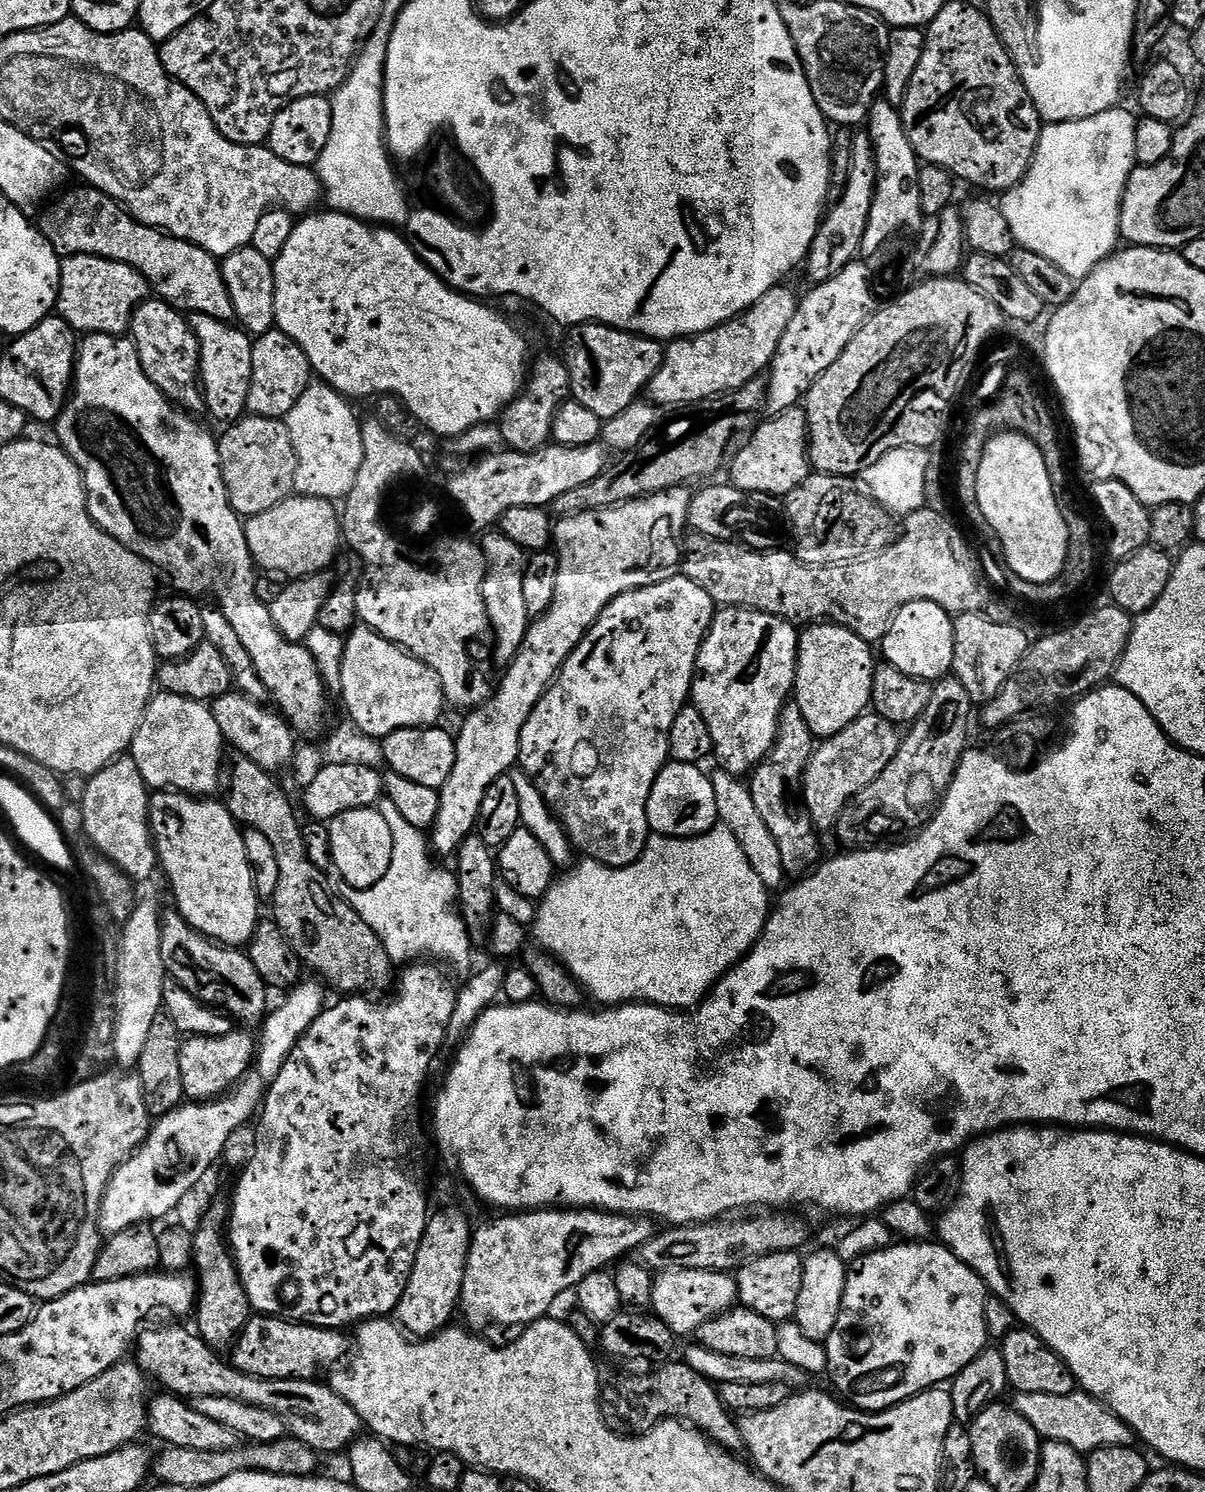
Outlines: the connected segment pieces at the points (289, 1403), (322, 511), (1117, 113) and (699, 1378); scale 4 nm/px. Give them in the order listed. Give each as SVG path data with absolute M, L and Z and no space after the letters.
M148 1328L139 1333L134 1345L134 1360L153 1381L161 1384L173 1396L189 1402L207 1396L226 1396L262 1410L270 1410L284 1420L284 1427L295 1439L316 1450L317 1453L345 1451L363 1431L363 1421L357 1411L327 1383L320 1380L267 1380L239 1372L231 1363L219 1360L217 1349L211 1348L195 1331L184 1328Z
M293 494L288 499L278 502L274 510L266 510L266 514L247 517L244 533L257 569L280 578L303 578L323 573L323 568L331 566L340 544L342 548L342 520L338 515L337 505L330 500L319 500L309 496Z
M1117 106L1106 110L1102 114L1094 114L1094 118L1082 118L1081 120L1062 122L1061 124L1045 123L1040 129L1036 153L1027 174L1025 174L1023 180L1016 187L1010 188L1007 192L1003 193L1002 199L999 201L1002 214L1006 214L1006 223L1009 224L1012 231L1013 241L1019 247L1030 250L1034 254L1042 254L1042 258L1050 258L1050 262L1054 262L1054 266L1059 266L1061 270L1066 270L1066 274L1070 274L1072 279L1077 282L1089 276L1101 262L1113 255L1118 248L1116 240L1119 241L1121 239L1120 211L1122 210L1122 202L1124 201L1124 191L1133 170L1138 167L1136 163L1136 125L1138 123L1138 116L1135 111L1133 112L1127 112L1124 106Z
M686 1363L668 1364L665 1368L656 1368L653 1372L640 1372L637 1376L612 1372L608 1380L606 1376L602 1400L605 1420L621 1433L643 1434L652 1431L657 1424L665 1420L679 1420L687 1422L693 1428L699 1428L708 1439L722 1448L744 1448L740 1425L722 1402L717 1385Z

